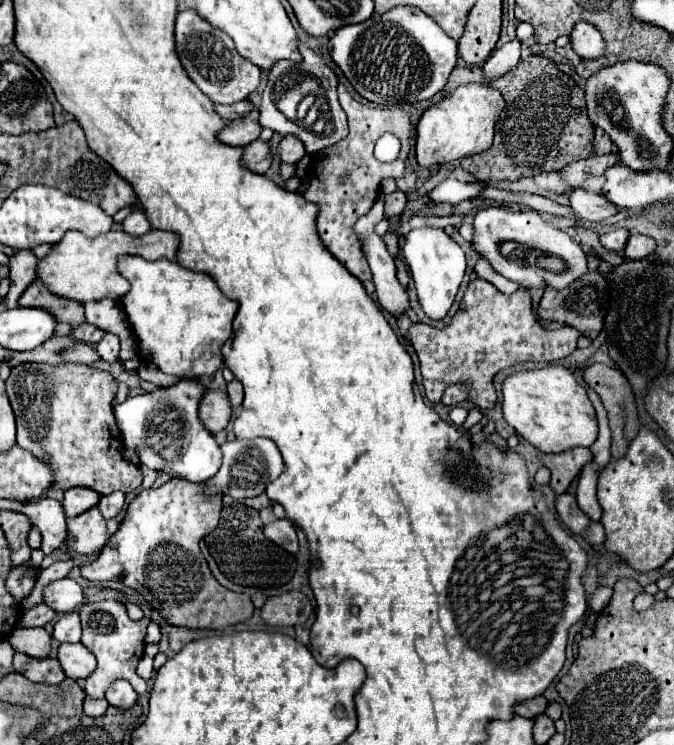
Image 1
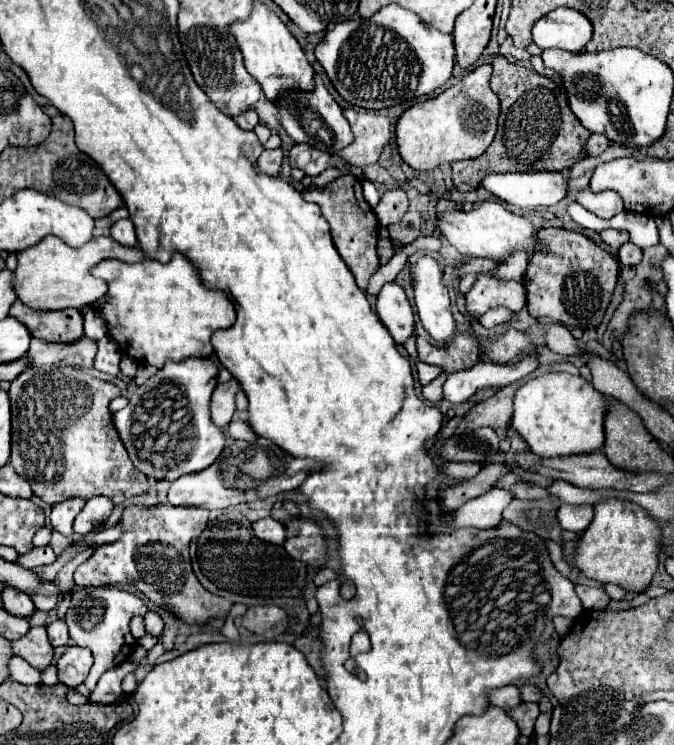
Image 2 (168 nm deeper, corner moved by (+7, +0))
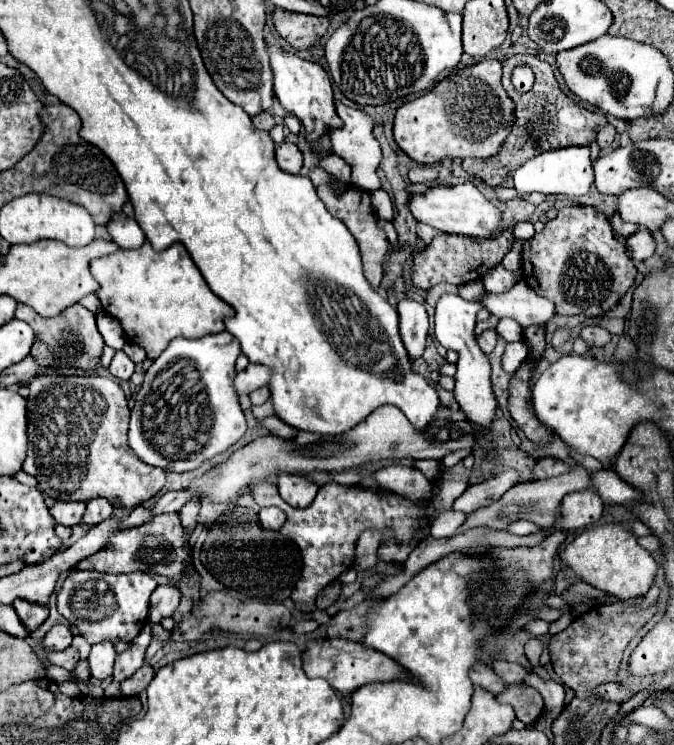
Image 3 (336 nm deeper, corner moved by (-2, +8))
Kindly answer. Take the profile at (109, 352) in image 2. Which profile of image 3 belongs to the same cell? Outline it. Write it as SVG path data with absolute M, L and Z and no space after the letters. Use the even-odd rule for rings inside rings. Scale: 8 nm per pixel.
M117 350L111 366L109 366L109 372L115 376L115 378L121 378L121 380L129 380L131 374L135 372L135 364L127 358L125 352Z

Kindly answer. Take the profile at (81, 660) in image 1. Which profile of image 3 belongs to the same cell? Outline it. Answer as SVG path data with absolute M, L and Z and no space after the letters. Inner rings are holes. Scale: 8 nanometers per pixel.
M105 640L101 644L95 644L89 654L89 666L91 666L91 676L97 680L105 680L113 674L113 662L115 662L115 646L111 640Z

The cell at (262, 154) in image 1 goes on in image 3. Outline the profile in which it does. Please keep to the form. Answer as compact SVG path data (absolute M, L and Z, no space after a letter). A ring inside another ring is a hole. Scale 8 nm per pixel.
M283 142L277 146L275 154L277 154L277 164L281 170L285 170L289 174L299 174L301 166L303 166L303 156L295 144Z

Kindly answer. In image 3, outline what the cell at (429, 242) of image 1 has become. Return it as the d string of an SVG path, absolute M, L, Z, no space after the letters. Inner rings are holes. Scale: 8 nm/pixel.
M443 294L439 298L439 304L435 308L435 338L441 346L451 348L459 354L457 360L457 374L455 374L455 400L459 402L461 410L465 412L467 420L479 424L481 430L487 430L491 422L495 420L497 410L497 398L491 386L491 366L487 356L477 344L475 338L475 318L481 306L475 306L475 302L467 302L453 294Z

